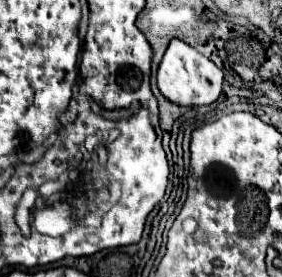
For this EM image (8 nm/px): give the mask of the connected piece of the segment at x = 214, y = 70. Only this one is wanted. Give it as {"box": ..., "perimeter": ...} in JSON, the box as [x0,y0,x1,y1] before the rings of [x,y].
{"box":[158,40,224,106],"perimeter":[[[172,40],[160,66],[158,66],[158,88],[164,98],[168,98],[174,104],[180,106],[202,106],[202,104],[212,104],[220,94],[222,94],[222,82],[224,74],[222,70],[202,56],[198,50],[188,46],[182,40]]]}

